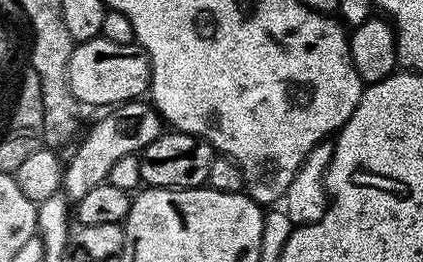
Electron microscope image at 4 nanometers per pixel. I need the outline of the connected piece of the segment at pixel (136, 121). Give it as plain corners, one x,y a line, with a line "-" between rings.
142,99
128,101
125,105
103,113
106,114
87,131
86,138
77,142
78,150
71,155
70,161
68,157
65,162
61,192
65,193
72,203
84,199
84,195
88,195
92,187
107,184
110,168
112,163
116,163
116,159
124,159
124,155
141,154
142,149
148,147
148,143
155,141
164,131
164,122
158,116
157,109

